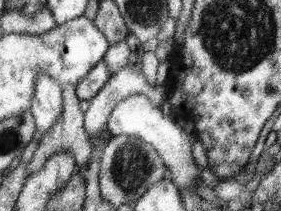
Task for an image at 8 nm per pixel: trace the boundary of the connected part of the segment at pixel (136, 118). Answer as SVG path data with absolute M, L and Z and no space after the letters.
M133 94L120 104L114 105L108 118L107 129L112 136L135 136L152 145L163 159L163 164L170 170L172 183L179 186L179 191L187 189L197 193L194 182L199 177L202 167L194 162L190 136L176 122L177 119L164 116L161 107L156 106L147 96Z

